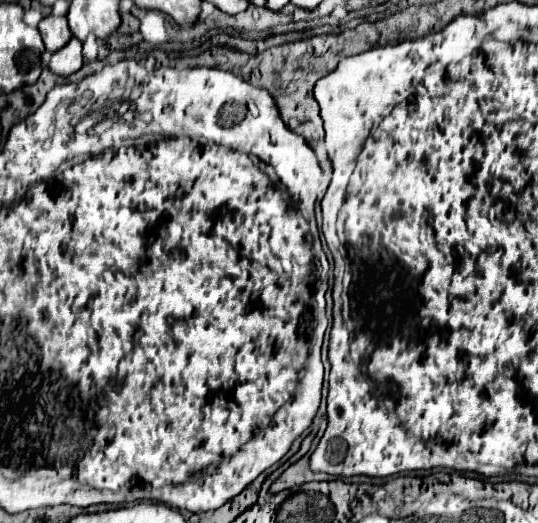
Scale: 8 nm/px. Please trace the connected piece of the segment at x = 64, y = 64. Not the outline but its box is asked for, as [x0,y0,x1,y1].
[48,36,82,78]

